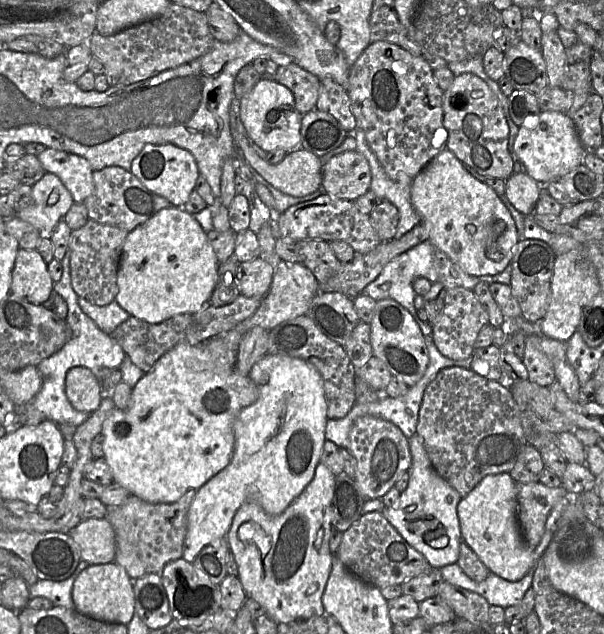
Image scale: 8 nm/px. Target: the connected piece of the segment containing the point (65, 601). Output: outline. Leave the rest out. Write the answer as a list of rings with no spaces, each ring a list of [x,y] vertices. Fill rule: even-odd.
[[[81,560],[75,572],[66,580],[58,582],[38,580],[35,584],[29,586],[31,598],[44,597],[51,601],[54,606],[75,609],[72,599],[72,588],[77,576],[89,566],[89,563]]]

